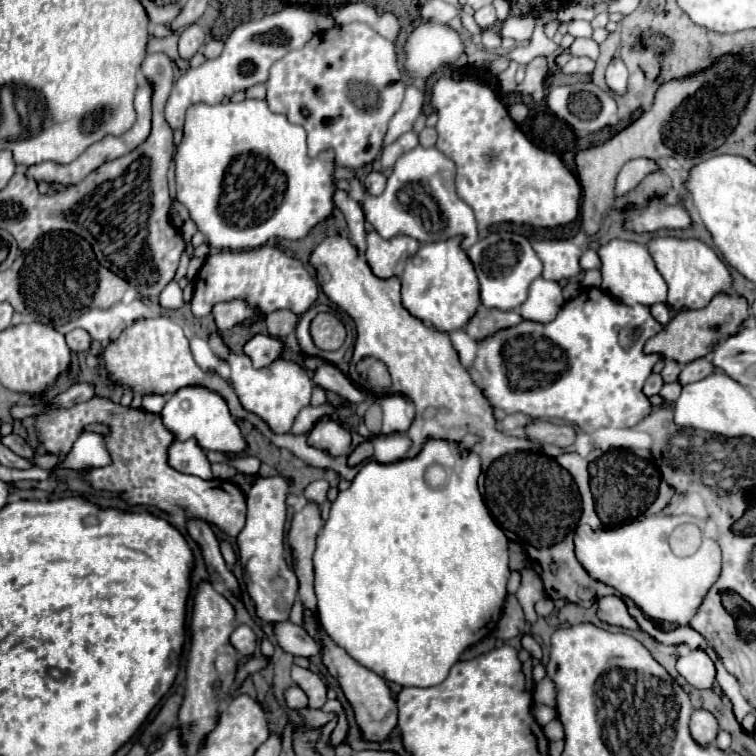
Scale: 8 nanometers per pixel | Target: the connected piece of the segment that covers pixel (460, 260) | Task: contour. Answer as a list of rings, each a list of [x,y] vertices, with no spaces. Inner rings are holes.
[[[459,239],[421,245],[419,251],[407,259],[403,283],[403,307],[417,319],[431,323],[435,329],[451,333],[463,329],[479,307],[479,283],[467,253],[459,247]]]

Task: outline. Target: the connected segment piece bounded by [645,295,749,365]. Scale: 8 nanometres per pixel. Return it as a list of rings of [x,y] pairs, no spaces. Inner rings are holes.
[[[715,295],[713,301],[703,307],[703,309],[695,309],[695,311],[679,311],[665,327],[663,331],[659,331],[659,335],[651,337],[645,343],[645,351],[647,355],[657,353],[663,359],[673,359],[679,365],[687,365],[693,359],[699,359],[707,353],[707,349],[711,347],[711,343],[735,333],[743,319],[749,317],[749,305],[745,299],[735,297],[735,295]]]

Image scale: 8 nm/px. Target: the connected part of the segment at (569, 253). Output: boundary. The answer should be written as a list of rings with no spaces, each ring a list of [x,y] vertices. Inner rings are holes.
[[[571,239],[559,241],[537,241],[533,243],[535,253],[543,261],[543,277],[551,281],[561,281],[577,275],[581,271],[579,257],[583,253]]]

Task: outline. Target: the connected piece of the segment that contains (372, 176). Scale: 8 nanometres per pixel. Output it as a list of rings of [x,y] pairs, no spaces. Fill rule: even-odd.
[[[371,171],[365,179],[365,189],[369,195],[381,195],[385,185],[387,185],[387,177],[381,171]]]

